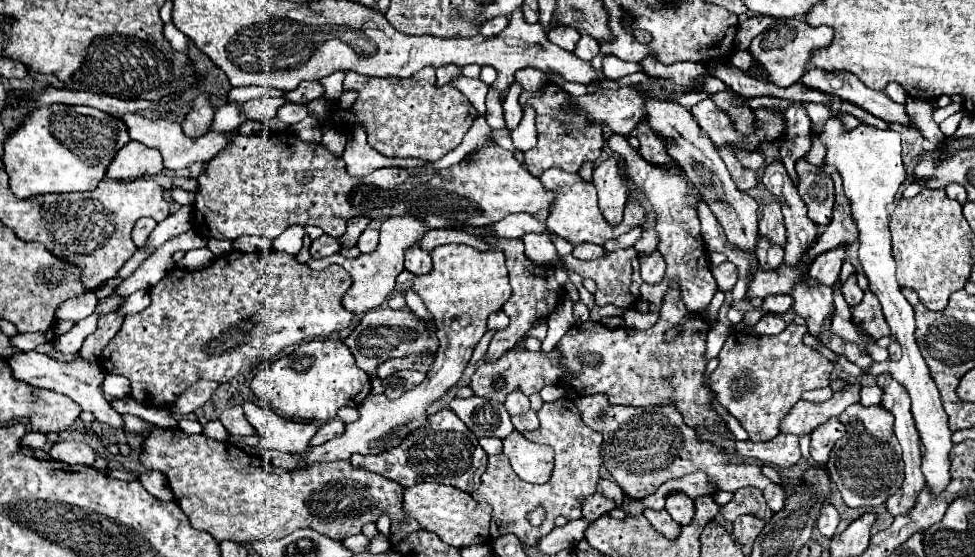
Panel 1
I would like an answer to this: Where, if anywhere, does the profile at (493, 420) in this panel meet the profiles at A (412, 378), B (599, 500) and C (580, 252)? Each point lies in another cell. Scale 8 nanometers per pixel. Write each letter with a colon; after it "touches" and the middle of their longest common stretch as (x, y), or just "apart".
A: apart
B: apart
C: apart

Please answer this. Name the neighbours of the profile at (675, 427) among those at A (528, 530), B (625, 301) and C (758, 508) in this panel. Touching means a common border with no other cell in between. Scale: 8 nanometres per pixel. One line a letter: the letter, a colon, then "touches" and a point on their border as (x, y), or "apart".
A: touches (591, 429)
B: apart
C: touches (760, 492)

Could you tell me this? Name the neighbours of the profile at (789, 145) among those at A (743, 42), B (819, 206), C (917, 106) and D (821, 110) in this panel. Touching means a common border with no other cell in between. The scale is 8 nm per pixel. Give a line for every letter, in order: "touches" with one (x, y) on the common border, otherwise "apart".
A: apart
B: touches (795, 170)
C: apart
D: touches (808, 116)

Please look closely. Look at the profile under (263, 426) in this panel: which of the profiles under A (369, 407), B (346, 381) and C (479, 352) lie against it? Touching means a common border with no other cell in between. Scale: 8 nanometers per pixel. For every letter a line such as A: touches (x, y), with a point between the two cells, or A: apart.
A: touches (288, 452)
B: touches (285, 415)
C: apart

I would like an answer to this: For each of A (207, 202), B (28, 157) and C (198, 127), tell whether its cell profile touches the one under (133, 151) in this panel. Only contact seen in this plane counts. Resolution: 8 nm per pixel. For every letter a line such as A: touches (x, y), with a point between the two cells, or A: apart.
A: apart
B: touches (114, 156)
C: apart

